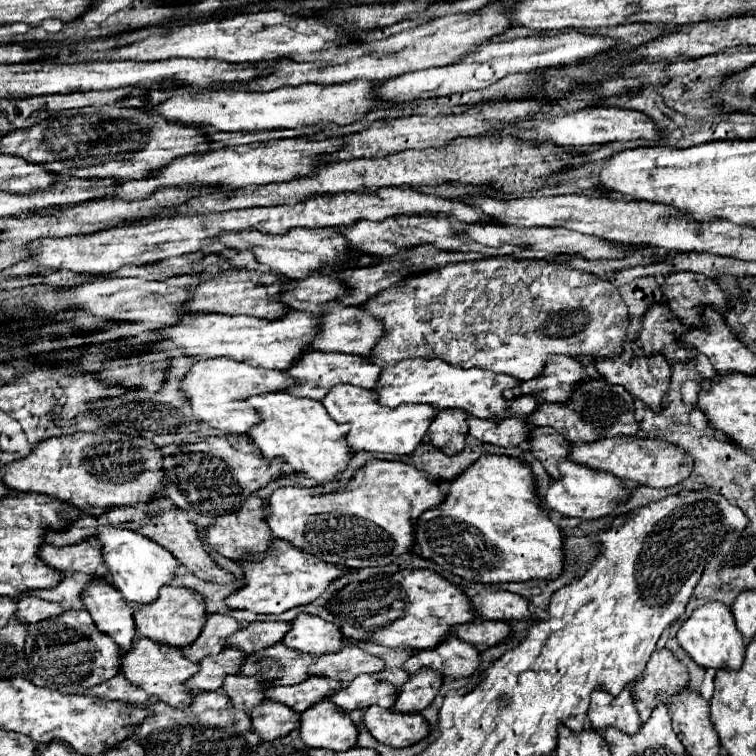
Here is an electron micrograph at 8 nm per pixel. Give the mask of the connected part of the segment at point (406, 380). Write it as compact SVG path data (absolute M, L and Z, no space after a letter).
M403 359L383 367L373 393L377 395L377 403L387 407L397 407L401 403L427 403L437 409L457 407L479 419L489 419L505 415L507 401L503 399L503 389L515 387L517 383L519 379L513 379L509 375L449 367L441 359Z

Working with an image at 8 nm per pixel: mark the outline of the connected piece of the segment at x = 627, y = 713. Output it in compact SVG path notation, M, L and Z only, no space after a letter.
M625 687L617 697L609 691L595 689L591 693L589 723L597 731L605 727L617 727L625 733L637 733L641 719L631 697L631 687Z

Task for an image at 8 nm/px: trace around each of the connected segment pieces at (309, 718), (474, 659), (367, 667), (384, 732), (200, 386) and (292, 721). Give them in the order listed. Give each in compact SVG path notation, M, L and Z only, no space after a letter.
M329 701L311 705L301 713L299 737L307 747L345 751L357 741L357 727L343 709Z
M447 635L437 647L413 651L403 663L403 669L413 675L419 667L429 667L443 677L469 677L477 671L479 651L477 647L459 641L455 635Z
M347 641L339 651L327 653L327 655L317 655L313 663L309 665L311 675L323 675L329 679L337 679L349 683L355 675L361 673L379 673L383 669L383 661L375 655L369 655L361 651L355 643Z
M369 707L363 723L379 743L389 747L407 747L423 739L429 731L427 721L419 713L395 713L379 707Z
M201 359L185 373L185 377L179 381L179 389L185 395L187 403L191 405L193 415L219 431L225 433L245 433L253 423L257 423L257 413L253 413L251 407L247 407L245 401L249 395L279 391L289 387L293 379L285 377L283 371L277 369L257 369L247 363L237 363L233 359Z
M265 699L265 703L251 709L251 731L255 731L263 741L273 741L297 729L297 719L299 713L291 707Z

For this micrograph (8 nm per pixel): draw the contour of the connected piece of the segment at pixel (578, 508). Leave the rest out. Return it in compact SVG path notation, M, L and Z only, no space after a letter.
M561 461L559 463L559 479L553 479L547 487L547 509L557 511L565 517L577 517L577 519L599 519L603 515L609 515L613 511L613 507L619 501L625 501L629 497L629 485L623 483L621 479L603 473L603 471L595 471L589 469L585 465L577 465L573 461Z

